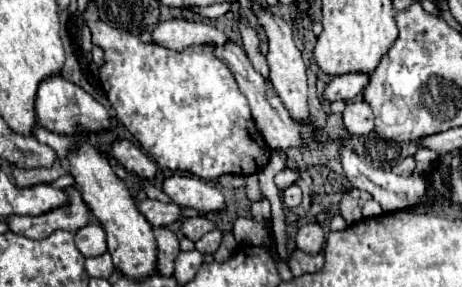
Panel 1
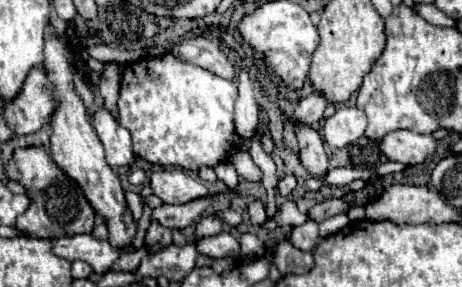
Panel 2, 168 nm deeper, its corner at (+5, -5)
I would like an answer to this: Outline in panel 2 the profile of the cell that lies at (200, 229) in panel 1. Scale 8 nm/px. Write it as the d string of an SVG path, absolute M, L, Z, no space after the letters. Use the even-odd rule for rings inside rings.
M209 214L209 216L203 216L197 224L195 224L195 236L197 238L205 238L205 236L215 236L221 232L221 218L215 216L215 214Z

